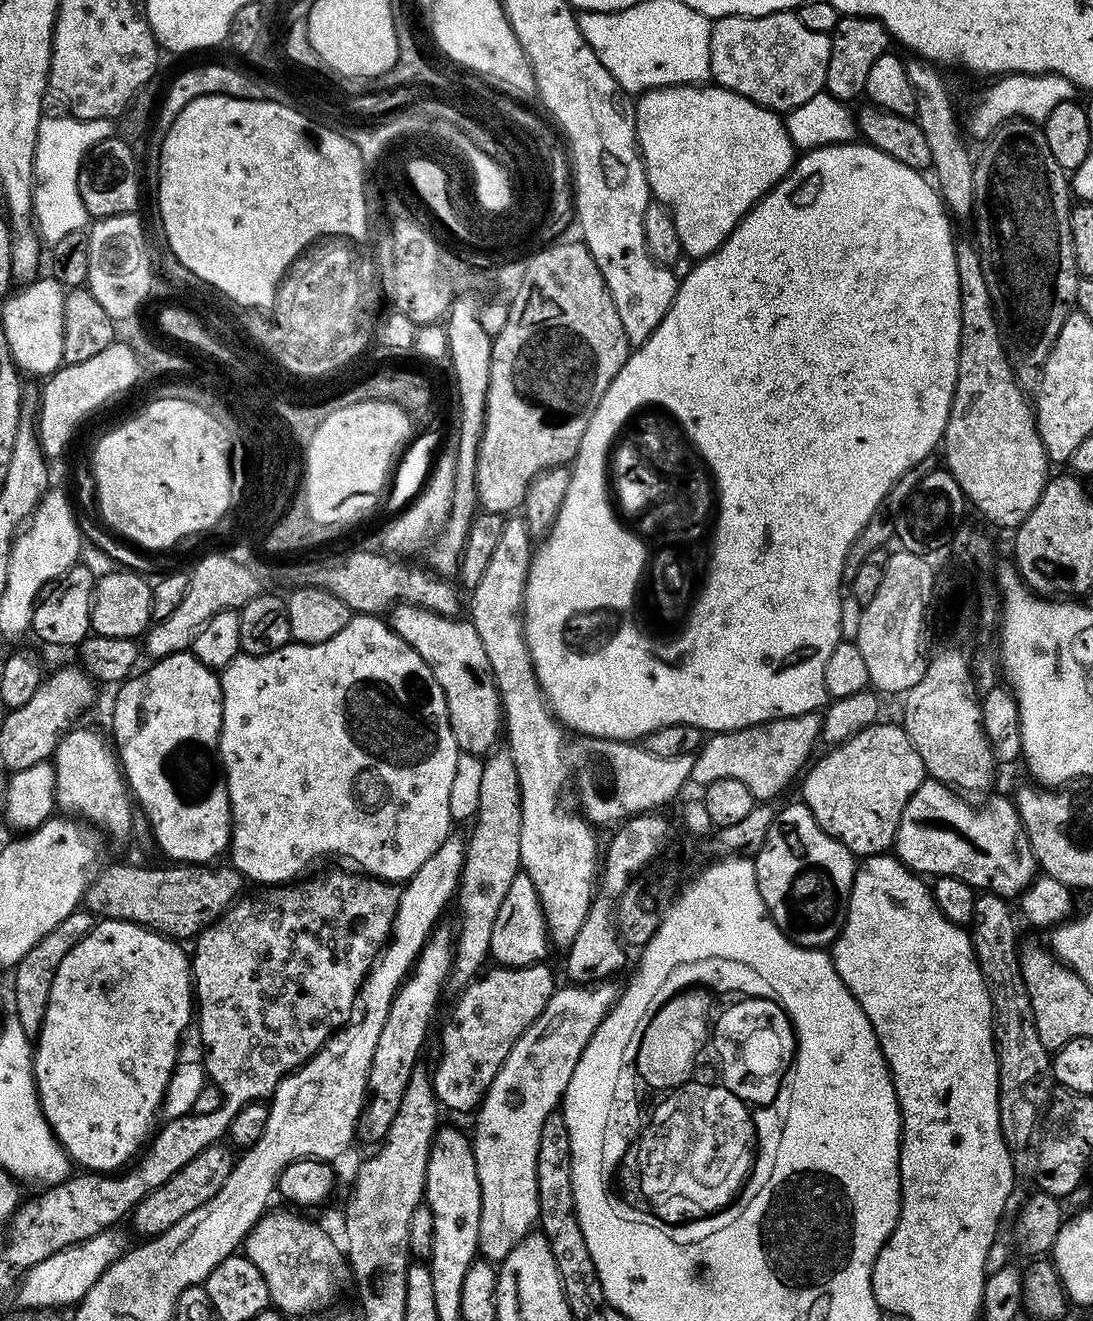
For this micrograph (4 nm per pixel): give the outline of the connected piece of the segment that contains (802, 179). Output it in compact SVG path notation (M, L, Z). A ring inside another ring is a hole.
M853 142L853 143L850 143L850 144L831 144L831 146L829 146L829 147L828 147L828 148L815 148L815 150L813 150L813 151L812 151L812 152L805 152L805 153L803 153L803 155L801 155L801 156L800 156L800 157L799 157L799 159L797 159L797 160L796 160L796 161L795 161L795 163L793 163L793 165L792 165L792 169L790 169L790 171L789 171L789 172L788 172L788 173L787 173L787 174L785 174L785 176L783 176L783 177L782 177L782 178L781 178L781 179L780 179L780 180L779 180L779 182L777 182L777 183L776 183L776 187L775 187L775 188L773 188L773 189L772 189L772 191L771 191L771 192L768 192L768 193L767 193L767 194L765 194L765 195L764 195L764 196L763 196L763 197L762 197L762 198L761 198L761 199L760 199L760 200L759 200L759 202L758 202L758 203L757 203L757 204L756 204L756 205L755 205L755 206L753 206L753 207L752 207L752 209L750 209L750 210L749 210L749 212L747 212L747 214L746 214L746 215L745 215L745 216L744 216L744 217L743 217L743 218L741 218L741 220L740 220L740 221L739 221L739 222L738 222L738 226L734 226L734 230L733 230L733 231L732 231L732 232L731 232L731 233L730 233L730 235L728 235L728 237L727 237L727 238L726 238L726 242L722 242L722 246L721 246L721 247L720 247L720 248L719 248L719 249L718 249L718 251L716 251L716 252L711 252L711 254L710 254L710 255L709 255L709 256L702 256L702 257L699 257L699 259L697 259L697 260L696 260L696 261L695 261L695 263L693 263L693 264L696 264L696 265L694 265L694 266L693 266L693 268L692 268L692 269L690 269L690 270L689 270L689 272L688 272L688 273L686 273L686 274L685 274L685 276L682 276L682 279L681 279L681 280L680 280L680 281L679 281L679 284L678 284L678 287L677 287L677 290L676 290L676 297L675 297L675 298L674 298L674 306L673 306L673 307L672 307L672 309L670 309L670 311L668 311L668 313L667 313L667 314L666 314L666 318L662 318L662 322L661 322L661 323L660 323L660 325L659 325L659 326L658 326L658 330L654 330L654 334L650 334L650 338L649 338L649 339L648 339L648 341L646 341L646 343L645 343L645 344L642 344L642 345L639 345L639 347L637 347L637 348L636 348L636 349L635 349L635 351L633 351L633 352L632 352L632 353L631 353L631 355L629 355L629 357L628 357L628 361L626 361L626 363L625 363L625 364L624 364L624 365L623 365L623 366L622 366L622 370L618 370L618 374L617 374L617 375L616 375L616 377L615 377L615 378L614 378L614 382L610 382L610 386L609 386L609 387L608 387L608 389L607 389L607 390L606 390L606 394L602 394L602 398L601 398L601 399L600 399L600 404L599 404L599 406L598 406L598 407L597 407L597 408L596 408L596 409L595 409L595 410L594 410L594 414L593 414L593 415L592 415L592 417L591 417L591 418L590 418L590 426L586 426L586 434L585 434L585 435L584 435L584 437L583 437L583 438L582 438L582 442L581 442L581 443L580 443L580 449L579 449L579 450L578 450L578 451L576 451L576 459L575 459L575 461L574 461L574 467L573 467L573 468L572 468L572 469L571 469L571 474L572 474L572 477L571 477L571 478L570 478L570 486L569 486L569 487L568 487L568 489L567 489L567 490L566 490L566 498L565 498L565 499L564 499L564 501L563 501L563 502L562 502L562 506L561 506L561 507L560 507L560 509L559 509L559 510L558 510L558 514L557 514L557 515L556 515L556 521L554 521L554 523L553 523L553 524L552 524L552 528L551 528L551 529L550 529L550 531L549 531L549 532L548 532L548 534L547 534L547 536L545 536L545 537L543 537L543 539L541 539L541 540L540 540L540 541L539 541L539 544L538 544L538 547L537 547L537 548L536 548L536 549L535 549L535 551L533 551L533 553L532 553L532 564L531 564L531 565L530 565L530 566L529 566L529 568L528 568L528 577L527 577L527 578L526 578L526 590L525 590L525 591L524 591L524 641L525 641L525 642L527 642L527 643L528 643L528 653L529 653L529 654L530 654L530 658L531 658L531 659L532 659L532 665L533 665L533 666L534 666L534 670L535 670L535 671L536 671L536 677L537 677L537 678L538 678L538 682L539 682L539 683L540 683L540 689L542 689L542 691L543 691L543 692L544 692L544 699L545 699L545 700L547 700L547 701L548 701L548 706L549 706L549 708L551 708L551 710L552 710L552 714L553 714L553 716L555 716L555 717L556 717L556 719L557 719L557 720L559 720L559 721L560 721L560 723L561 723L561 725L563 725L563 727L564 727L564 728L565 728L565 729L568 729L568 730L571 730L571 728L573 728L573 730L574 730L574 731L576 731L576 732L581 732L581 734L582 734L582 735L584 735L584 736L592 736L592 737L591 737L591 738L595 738L595 739L596 739L596 740L626 740L626 741L629 741L629 742L636 742L636 741L639 741L639 740L640 740L640 739L641 739L641 738L643 738L643 737L646 737L646 736L648 736L648 735L650 735L650 733L651 733L651 732L653 732L653 731L654 731L654 730L658 730L658 729L659 729L659 728L661 728L661 727L662 727L662 726L670 726L670 725L671 725L671 724L689 724L689 725L690 725L690 726L698 726L698 727L699 727L699 728L701 728L701 729L702 729L702 730L703 730L703 731L704 731L704 732L705 732L705 733L708 733L708 734L715 734L715 733L718 733L718 732L735 732L735 731L736 731L736 729L738 729L738 728L749 728L749 727L750 727L750 725L751 725L751 724L764 724L764 723L766 723L766 722L767 722L767 720L777 720L777 719L778 719L778 718L786 718L786 717L787 717L787 716L797 716L797 715L798 715L798 714L806 714L806 713L807 713L807 712L815 712L815 711L817 711L817 710L820 710L820 709L823 709L823 708L824 708L824 707L825 707L825 704L826 704L826 697L827 697L827 696L828 696L828 691L827 691L827 690L826 690L826 678L825 678L825 677L824 677L824 675L825 675L825 674L826 674L826 661L827 661L827 660L828 660L828 659L829 659L829 658L830 658L830 654L834 654L834 646L838 646L838 645L839 645L839 644L840 644L840 642L841 642L841 639L842 639L842 637L841 637L841 635L840 635L840 602L841 602L841 599L842 599L842 593L840 593L840 584L841 584L841 585L842 585L842 581L843 581L843 580L844 580L844 559L845 559L845 558L846 558L846 554L847 554L847 553L848 553L848 551L849 551L849 550L850 550L850 546L851 546L851 545L852 545L852 543L853 543L853 542L854 542L854 538L858 538L858 534L859 534L859 533L860 533L860 531L861 531L861 530L862 530L862 526L866 526L866 522L870 522L870 514L874 514L874 510L878 510L878 506L879 506L879 505L880 505L880 503L882 503L882 502L883 502L883 501L884 501L884 499L885 499L885 498L886 498L886 494L887 494L887 493L888 493L888 491L889 491L889 490L890 490L890 486L894 486L894 482L898 482L898 478L902 478L902 474L906 474L906 470L910 470L910 469L911 469L911 468L913 468L913 467L914 467L914 465L916 465L916 464L923 464L923 463L925 463L925 461L927 461L927 460L928 460L928 459L929 459L929 458L928 458L928 457L927 457L927 456L928 456L928 455L930 455L930 454L931 454L931 452L932 452L932 451L934 451L934 450L935 450L935 448L936 448L936 451L937 451L937 448L938 448L938 445L939 445L939 444L940 444L940 443L941 443L941 441L943 441L943 439L944 439L944 431L945 431L945 430L946 430L946 422L947 422L947 421L948 421L948 415L949 415L949 414L950 414L950 406L951 406L951 405L952 405L952 396L953 396L953 395L954 395L954 393L955 393L955 392L956 392L956 375L957 375L957 374L958 374L958 362L959 362L959 361L960 361L960 287L959 287L959 286L958 286L958 266L957 266L957 265L956 265L956 240L955 240L955 239L954 239L954 235L953 235L953 236L952 236L952 228L951 228L951 226L950 226L950 225L948 225L948 220L949 220L949 221L950 221L950 216L949 216L949 213L948 213L948 212L947 212L947 211L946 211L946 209L945 209L945 207L944 207L944 205L943 205L943 203L942 203L942 201L941 201L941 198L940 198L940 193L939 193L939 192L937 192L937 191L936 191L936 189L935 189L935 187L933 187L933 185L932 185L932 184L931 184L931 183L929 183L929 181L928 181L928 184L927 184L927 182L926 182L926 181L924 181L924 180L923 180L923 178L922 178L922 177L920 177L920 176L923 176L923 175L921 175L921 173L920 173L920 172L919 172L919 171L917 171L917 169L915 169L915 168L911 168L911 167L910 167L910 166L902 166L902 162L898 162L898 161L897 161L897 160L895 160L895 159L894 159L894 158L893 158L893 156L891 156L891 155L890 155L890 154L886 154L886 153L885 153L885 152L883 152L883 151L882 151L882 150L878 150L878 149L877 149L877 148L874 148L874 147L872 147L872 145L871 145L871 144L869 144L869 143L867 143L867 142ZM568 623L572 623L572 628L573 628L573 630L574 630L574 631L576 631L576 632L580 632L580 637L578 637L578 638L577 638L577 640L576 640L576 648L577 648L577 649L576 649L576 648L568 648L568 636L567 636L567 634L566 634L566 633L564 633L564 631L566 631L566 630L567 630L567 628L568 628Z

